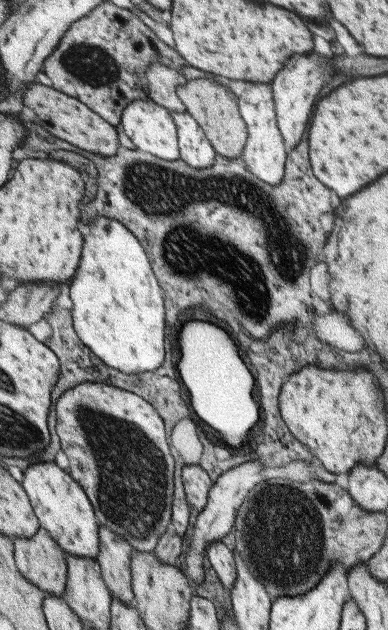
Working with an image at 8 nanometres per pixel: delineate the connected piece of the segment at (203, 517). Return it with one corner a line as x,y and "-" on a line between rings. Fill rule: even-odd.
247,461
243,465
227,469
227,471
224,471
215,479
215,485
211,487
208,494
207,506
201,508
195,518
191,544
189,544
188,550
185,553
185,558
176,563
184,567
183,571
186,571
186,575
193,579
195,583
201,584
203,580
203,555
207,545
220,540
221,537
225,537
227,532
232,529
232,524
236,518
236,511
241,508
246,494
258,483
266,480
265,476
262,476
263,468
264,465
260,461

